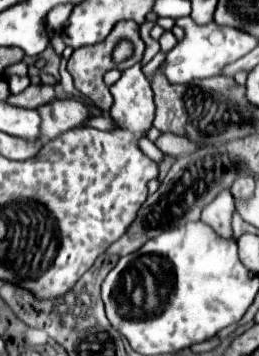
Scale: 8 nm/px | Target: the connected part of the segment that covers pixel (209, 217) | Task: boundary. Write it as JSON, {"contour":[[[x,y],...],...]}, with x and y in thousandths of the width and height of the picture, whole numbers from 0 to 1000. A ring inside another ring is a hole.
{"contour":[[[861,534],[853,545],[838,545],[838,556],[799,573],[784,584],[784,601],[776,601],[776,618],[807,635],[822,635],[822,646],[869,669],[892,663],[892,607],[907,596],[907,579],[900,579],[900,551],[892,551],[892,534]]]}

